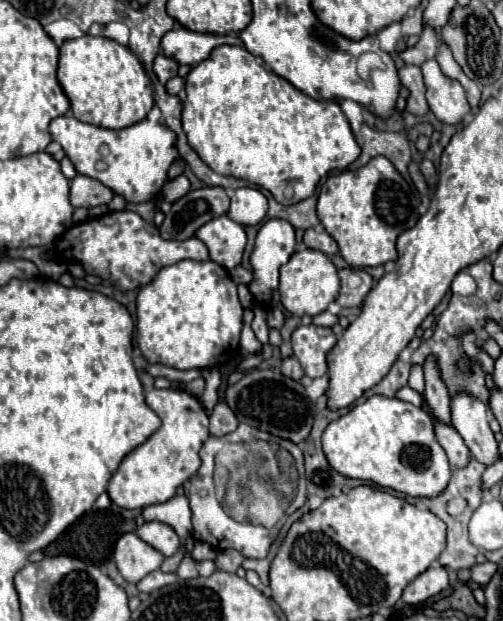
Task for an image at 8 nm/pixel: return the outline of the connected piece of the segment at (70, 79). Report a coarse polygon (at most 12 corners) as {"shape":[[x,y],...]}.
{"shape":[[65,41],[57,77],[75,119],[125,129],[153,109],[129,47]]}

